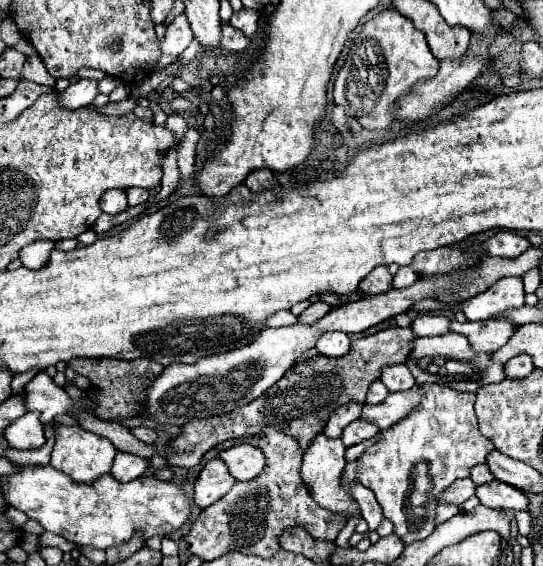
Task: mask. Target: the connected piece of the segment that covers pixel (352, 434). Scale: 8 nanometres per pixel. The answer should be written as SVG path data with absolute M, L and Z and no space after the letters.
M355 420L351 424L345 426L343 434L341 434L341 440L345 446L355 446L363 440L369 440L377 434L379 430L373 426L373 424L367 424L367 420Z

